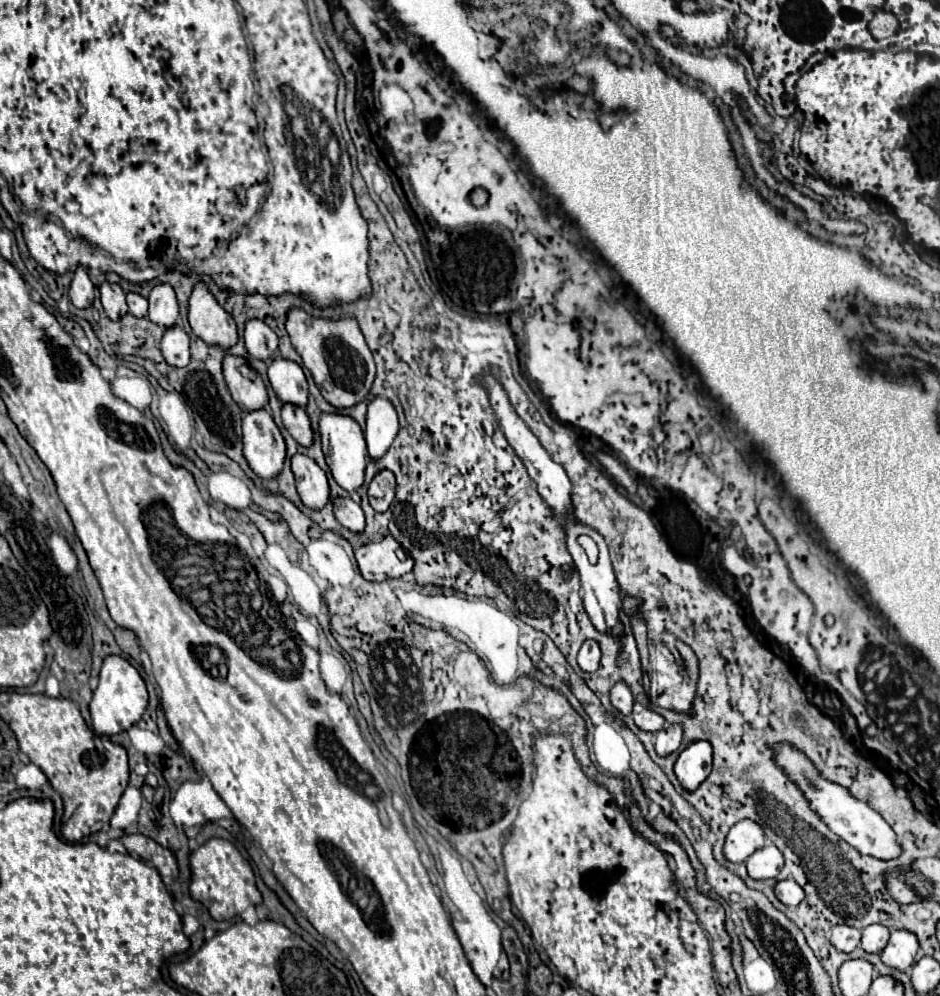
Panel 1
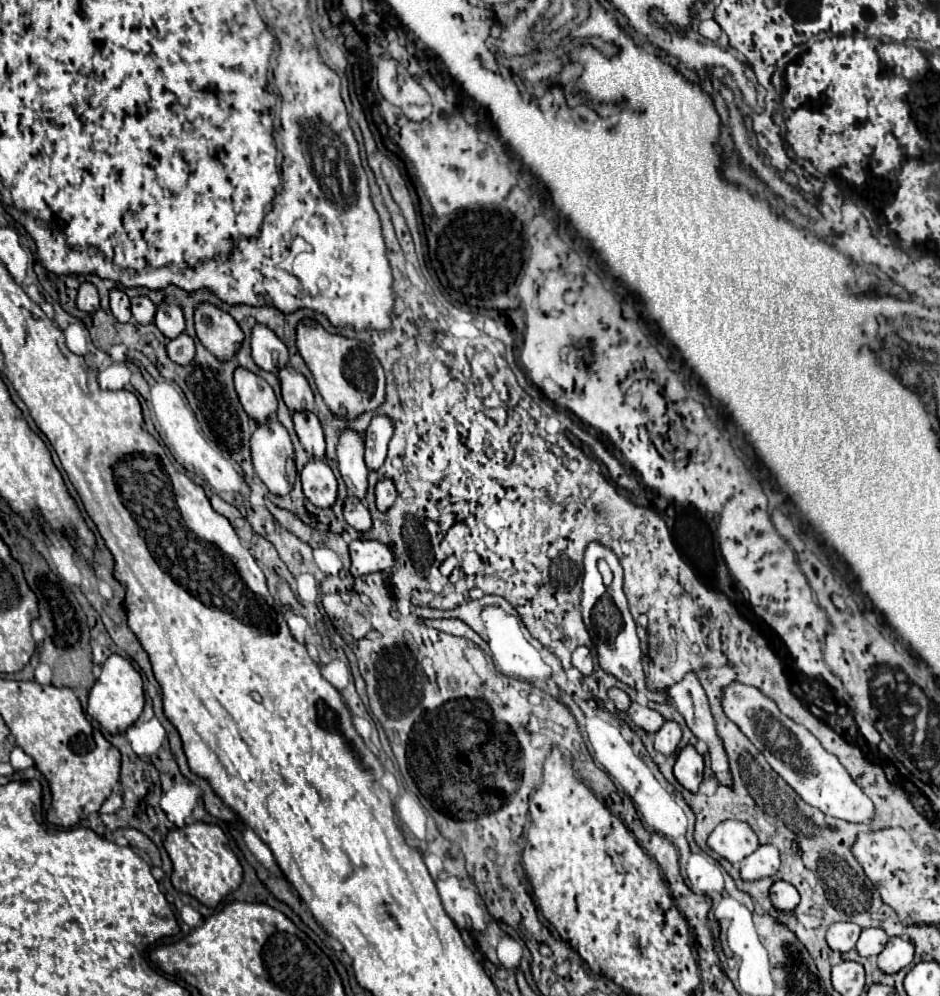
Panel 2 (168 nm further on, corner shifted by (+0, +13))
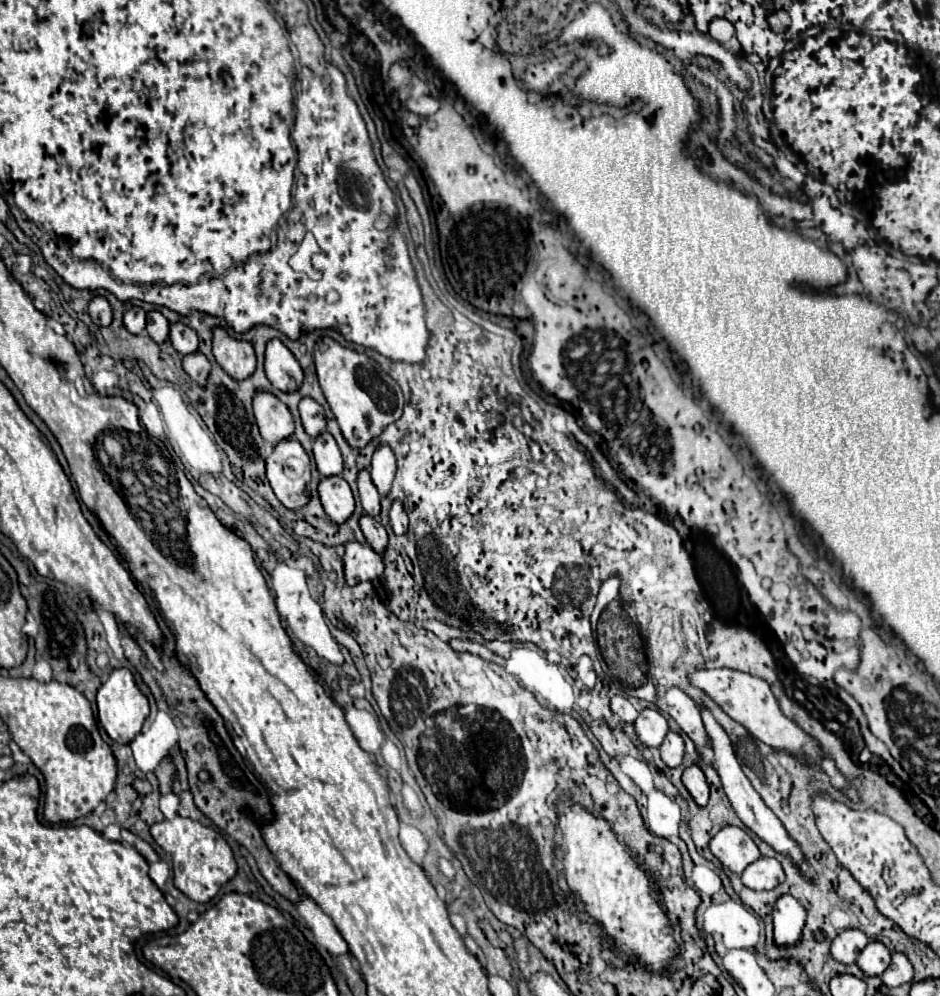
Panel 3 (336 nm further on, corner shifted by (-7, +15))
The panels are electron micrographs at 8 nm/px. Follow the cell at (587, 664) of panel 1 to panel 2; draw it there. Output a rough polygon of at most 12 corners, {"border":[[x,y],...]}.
{"border":[[581,645],[573,651],[573,667],[583,675],[593,673],[591,649]]}

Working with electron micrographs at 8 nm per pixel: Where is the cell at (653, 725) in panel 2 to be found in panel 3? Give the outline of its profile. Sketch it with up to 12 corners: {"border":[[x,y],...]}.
{"border":[[642,709],[634,731],[644,747],[660,747],[668,721],[656,709]]}

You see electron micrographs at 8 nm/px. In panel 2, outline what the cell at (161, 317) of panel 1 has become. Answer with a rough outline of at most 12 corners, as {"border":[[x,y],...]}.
{"border":[[159,303],[155,325],[167,339],[183,333],[181,305]]}

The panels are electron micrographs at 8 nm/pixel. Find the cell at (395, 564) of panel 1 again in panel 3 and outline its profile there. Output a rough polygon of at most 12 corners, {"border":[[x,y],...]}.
{"border":[[356,541],[346,545],[348,585],[378,579],[382,555]]}

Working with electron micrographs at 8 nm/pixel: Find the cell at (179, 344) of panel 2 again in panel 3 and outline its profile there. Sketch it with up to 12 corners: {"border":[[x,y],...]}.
{"border":[[202,353],[184,357],[188,377],[200,387],[206,385],[210,363]]}

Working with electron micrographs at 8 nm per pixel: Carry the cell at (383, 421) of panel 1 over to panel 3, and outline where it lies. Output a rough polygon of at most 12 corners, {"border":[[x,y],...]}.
{"border":[[386,445],[372,457],[370,477],[382,497],[390,493],[396,457]]}

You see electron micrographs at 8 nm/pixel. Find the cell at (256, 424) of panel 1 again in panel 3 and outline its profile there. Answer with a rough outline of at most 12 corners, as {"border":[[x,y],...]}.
{"border":[[296,439],[266,461],[268,481],[288,509],[310,501],[310,459]]}

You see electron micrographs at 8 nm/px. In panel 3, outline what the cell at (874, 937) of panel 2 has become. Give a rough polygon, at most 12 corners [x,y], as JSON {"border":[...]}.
{"border":[[870,941],[856,965],[868,977],[880,977],[890,965],[890,953]]}

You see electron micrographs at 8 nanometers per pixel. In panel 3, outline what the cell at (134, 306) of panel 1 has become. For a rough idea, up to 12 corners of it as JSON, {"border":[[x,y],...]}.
{"border":[[158,311],[148,313],[146,333],[158,345],[170,337],[170,323]]}

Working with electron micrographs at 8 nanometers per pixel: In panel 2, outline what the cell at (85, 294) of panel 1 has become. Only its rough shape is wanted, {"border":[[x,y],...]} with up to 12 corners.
{"border":[[83,281],[77,291],[77,307],[93,313],[99,295],[93,283]]}

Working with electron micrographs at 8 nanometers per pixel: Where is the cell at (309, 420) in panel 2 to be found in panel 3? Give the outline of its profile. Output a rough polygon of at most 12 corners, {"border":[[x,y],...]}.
{"border":[[328,431],[314,441],[322,477],[344,469],[340,449]]}

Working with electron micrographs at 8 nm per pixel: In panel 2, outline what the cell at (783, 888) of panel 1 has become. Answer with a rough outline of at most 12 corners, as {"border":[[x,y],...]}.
{"border":[[775,881],[771,901],[779,911],[791,911],[799,893],[791,883]]}

